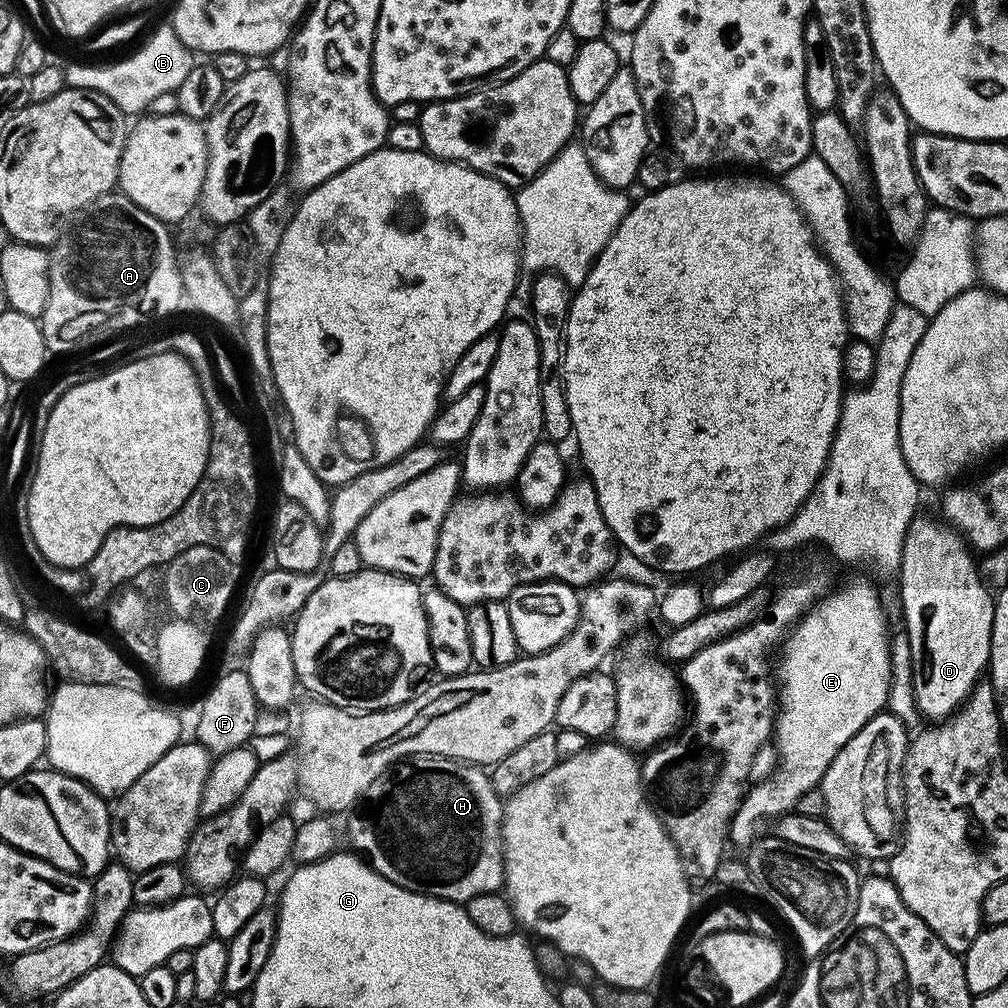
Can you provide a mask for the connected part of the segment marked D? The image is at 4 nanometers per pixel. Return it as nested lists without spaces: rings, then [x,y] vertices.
[[[917,514],[902,542],[902,562],[898,573],[900,604],[904,607],[902,627],[908,633],[910,658],[914,670],[914,698],[921,717],[939,722],[952,715],[971,696],[989,667],[990,642],[996,613],[996,601],[980,577],[974,552],[955,528],[939,519]]]

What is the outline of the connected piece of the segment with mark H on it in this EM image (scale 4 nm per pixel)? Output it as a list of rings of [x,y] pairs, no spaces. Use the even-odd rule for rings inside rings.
[[[413,756],[397,765],[392,781],[380,796],[364,833],[359,851],[374,871],[394,886],[402,886],[424,896],[467,905],[470,898],[504,888],[504,814],[502,797],[483,767],[451,760],[445,756]]]

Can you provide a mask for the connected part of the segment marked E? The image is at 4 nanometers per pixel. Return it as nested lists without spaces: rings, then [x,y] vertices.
[[[852,580],[849,584],[844,584],[840,589],[829,591],[824,599],[817,604],[812,605],[807,612],[801,616],[791,632],[788,633],[783,645],[782,651],[779,653],[780,665],[775,665],[774,680],[778,685],[778,711],[774,721],[774,745],[780,751],[780,772],[776,773],[772,781],[765,786],[761,792],[755,790],[749,791],[745,795],[744,800],[740,804],[740,808],[736,812],[736,817],[732,819],[731,839],[736,840],[745,846],[751,845],[757,839],[760,827],[764,824],[767,816],[780,818],[785,814],[791,813],[803,801],[804,796],[810,794],[820,784],[820,781],[828,775],[828,767],[834,762],[834,758],[844,749],[846,742],[850,742],[850,738],[854,738],[854,734],[858,734],[858,730],[862,730],[862,726],[866,726],[866,722],[870,722],[870,718],[874,718],[879,712],[885,711],[888,703],[888,687],[890,686],[890,650],[888,649],[888,637],[890,635],[890,623],[888,624],[888,616],[884,613],[884,608],[880,605],[880,592],[868,580]]]

